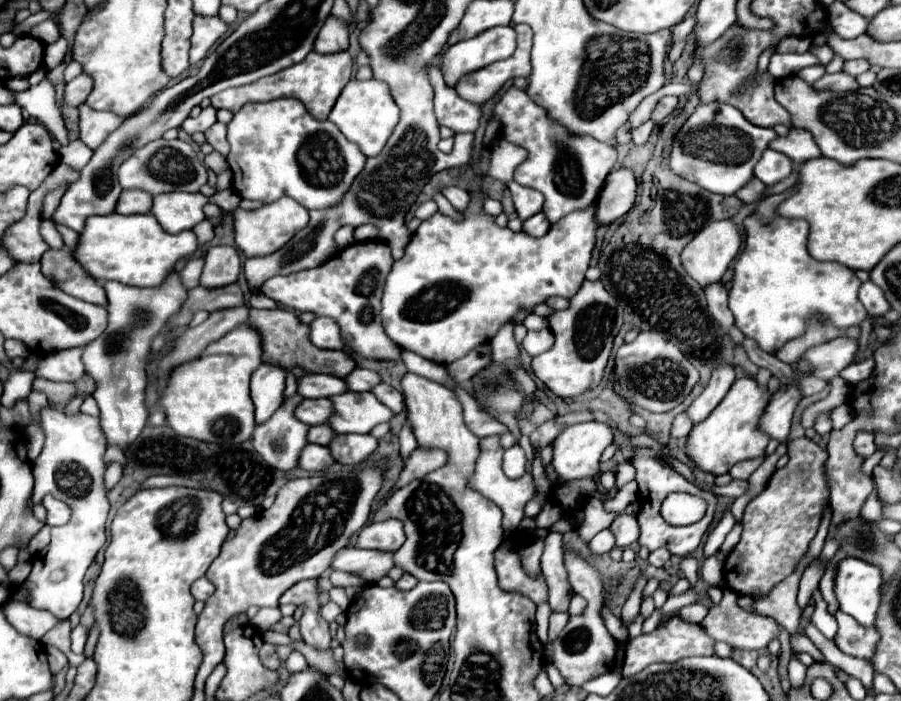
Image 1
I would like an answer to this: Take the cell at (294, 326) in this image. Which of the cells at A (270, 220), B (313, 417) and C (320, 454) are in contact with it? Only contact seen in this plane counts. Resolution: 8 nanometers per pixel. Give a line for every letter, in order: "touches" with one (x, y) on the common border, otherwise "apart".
A: apart
B: apart
C: apart

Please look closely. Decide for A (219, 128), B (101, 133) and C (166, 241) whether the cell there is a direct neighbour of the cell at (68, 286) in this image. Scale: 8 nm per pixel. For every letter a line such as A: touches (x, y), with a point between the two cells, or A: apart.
A: apart
B: apart
C: touches (84, 269)

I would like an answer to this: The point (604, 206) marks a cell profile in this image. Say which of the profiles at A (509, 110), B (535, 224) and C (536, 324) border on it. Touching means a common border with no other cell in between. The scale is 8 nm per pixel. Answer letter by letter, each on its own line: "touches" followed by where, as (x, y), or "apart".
A: touches (603, 183)
B: apart
C: apart

